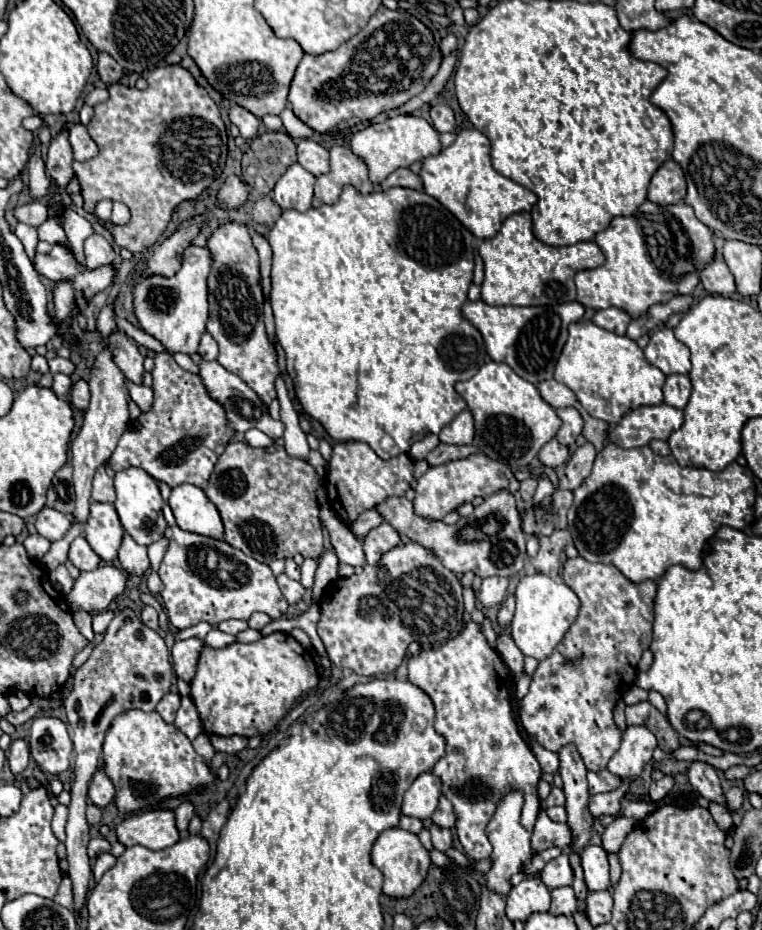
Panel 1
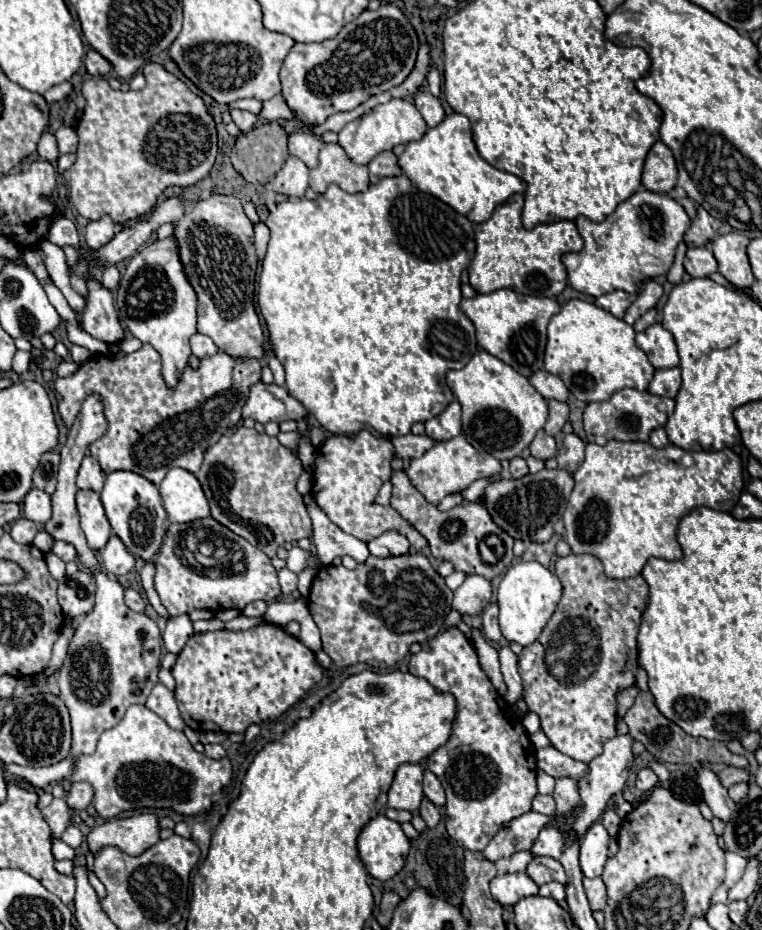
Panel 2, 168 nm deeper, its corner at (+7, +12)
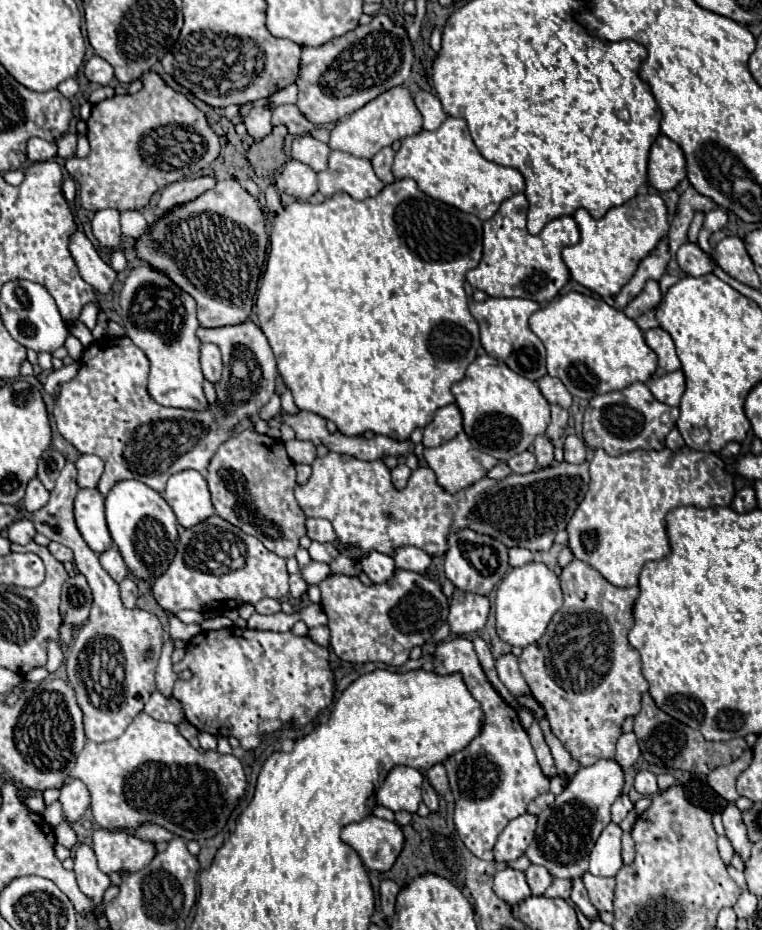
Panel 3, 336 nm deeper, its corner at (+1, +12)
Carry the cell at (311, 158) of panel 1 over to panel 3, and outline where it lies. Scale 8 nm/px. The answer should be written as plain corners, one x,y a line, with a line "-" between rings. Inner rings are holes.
305,134
305,136
297,136
293,140
291,158
311,166
315,172
321,172
321,170
327,168
327,156
329,156
329,152
331,152
331,148
327,144
319,142
311,134

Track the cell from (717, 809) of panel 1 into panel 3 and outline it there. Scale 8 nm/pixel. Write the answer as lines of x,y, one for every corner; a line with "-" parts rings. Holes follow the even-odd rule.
719,836
719,840
717,840
717,844
719,844
719,854
721,854
721,858
725,860
725,864
729,864
729,860
731,860
731,856
733,856
733,846
731,846
731,842
729,842
729,838
727,836

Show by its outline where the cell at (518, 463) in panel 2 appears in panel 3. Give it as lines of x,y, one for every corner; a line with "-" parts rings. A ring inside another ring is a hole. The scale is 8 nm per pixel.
521,452
513,458
507,460
509,468
515,472
515,474
529,474
537,468
537,462
535,462
535,456
531,452

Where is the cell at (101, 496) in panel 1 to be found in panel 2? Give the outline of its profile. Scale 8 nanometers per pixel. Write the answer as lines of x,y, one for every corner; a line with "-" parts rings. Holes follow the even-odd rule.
85,456
77,474
77,488
89,488
101,492
105,484
105,474
93,456

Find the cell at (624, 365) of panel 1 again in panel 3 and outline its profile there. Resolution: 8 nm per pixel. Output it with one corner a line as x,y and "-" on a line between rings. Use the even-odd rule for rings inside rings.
579,292
561,294
559,298
545,304
539,312
535,312
529,318
529,326
547,348
547,372
549,372
549,376
559,378
567,386
567,390
577,398
591,400
593,396
623,390
635,382
645,384
657,370
657,356
645,344
643,330
631,318
627,318
621,310
615,310
613,306
605,304
603,300
585,296

